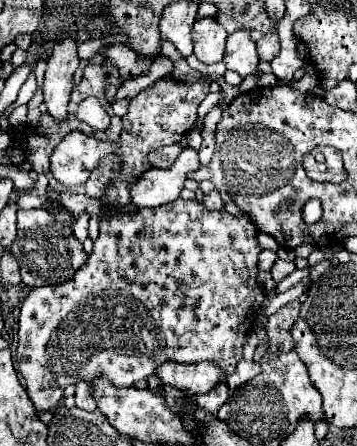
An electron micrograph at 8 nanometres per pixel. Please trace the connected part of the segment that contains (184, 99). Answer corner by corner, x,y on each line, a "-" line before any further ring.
159,79
147,89
143,89
131,103
127,115
123,115
123,133
119,143
109,143
107,153
121,155
121,175
113,181
113,185
103,195
103,201
109,205
129,205
129,183
137,179
151,165
147,161
147,153
165,145
175,145
183,139
183,135
191,129
197,119
197,107
207,97
207,83
177,83

